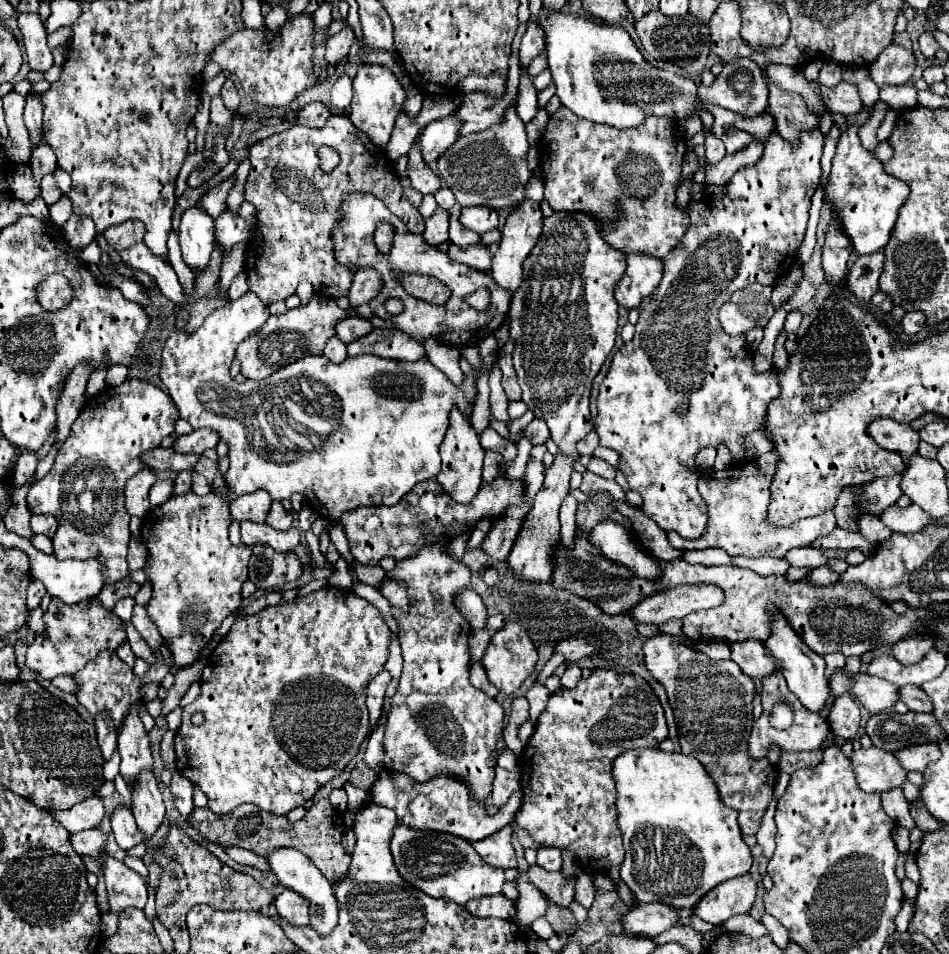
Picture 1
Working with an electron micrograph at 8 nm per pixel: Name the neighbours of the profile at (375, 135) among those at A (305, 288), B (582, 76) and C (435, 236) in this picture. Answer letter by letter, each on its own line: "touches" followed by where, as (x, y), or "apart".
A: apart
B: apart
C: apart

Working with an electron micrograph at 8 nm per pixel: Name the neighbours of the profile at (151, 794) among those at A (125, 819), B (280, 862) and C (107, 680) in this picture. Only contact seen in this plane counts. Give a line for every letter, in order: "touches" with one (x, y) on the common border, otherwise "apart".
A: touches (137, 825)
B: apart
C: apart

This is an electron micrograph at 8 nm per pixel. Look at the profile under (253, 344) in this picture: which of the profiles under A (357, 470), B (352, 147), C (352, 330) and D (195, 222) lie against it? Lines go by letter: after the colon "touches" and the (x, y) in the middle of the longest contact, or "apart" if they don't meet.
A: touches (285, 366)
B: touches (325, 296)
C: touches (337, 323)
D: apart

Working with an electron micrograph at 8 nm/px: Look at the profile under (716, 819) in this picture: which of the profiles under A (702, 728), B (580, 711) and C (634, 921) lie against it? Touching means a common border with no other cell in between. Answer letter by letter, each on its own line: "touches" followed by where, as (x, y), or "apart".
A: touches (717, 789)
B: touches (616, 795)
C: touches (660, 902)

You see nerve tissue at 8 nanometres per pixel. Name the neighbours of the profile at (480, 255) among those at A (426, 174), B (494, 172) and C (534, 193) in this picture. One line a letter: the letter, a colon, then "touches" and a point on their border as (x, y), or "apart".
A: apart
B: apart
C: apart

